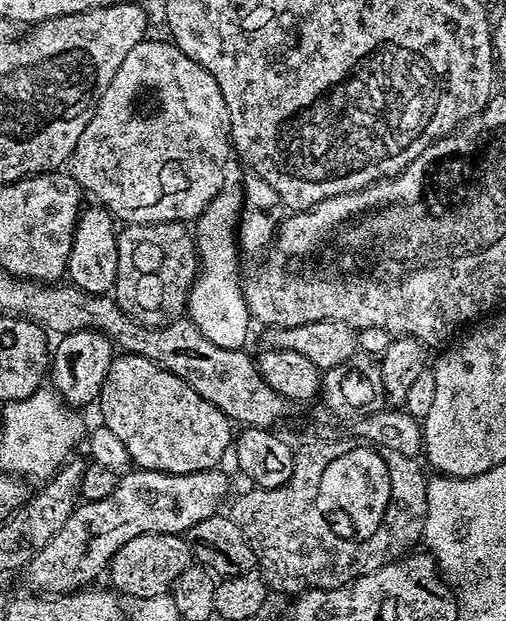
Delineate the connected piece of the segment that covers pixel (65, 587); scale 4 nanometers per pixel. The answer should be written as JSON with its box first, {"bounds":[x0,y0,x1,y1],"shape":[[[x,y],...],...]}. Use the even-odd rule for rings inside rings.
{"bounds":[26,468,228,596],"shape":[[[132,468],[117,481],[116,490],[106,500],[94,500],[93,502],[81,501],[76,510],[70,516],[70,520],[30,560],[26,567],[28,582],[33,591],[44,596],[55,596],[58,594],[71,594],[74,590],[82,590],[93,585],[92,582],[100,573],[107,571],[112,564],[112,558],[126,544],[126,540],[134,540],[134,536],[143,534],[179,534],[187,535],[198,524],[198,520],[206,520],[211,514],[221,509],[224,497],[228,494],[228,478],[223,474],[223,469],[203,470],[193,474],[167,474],[157,470],[142,470]]]}

